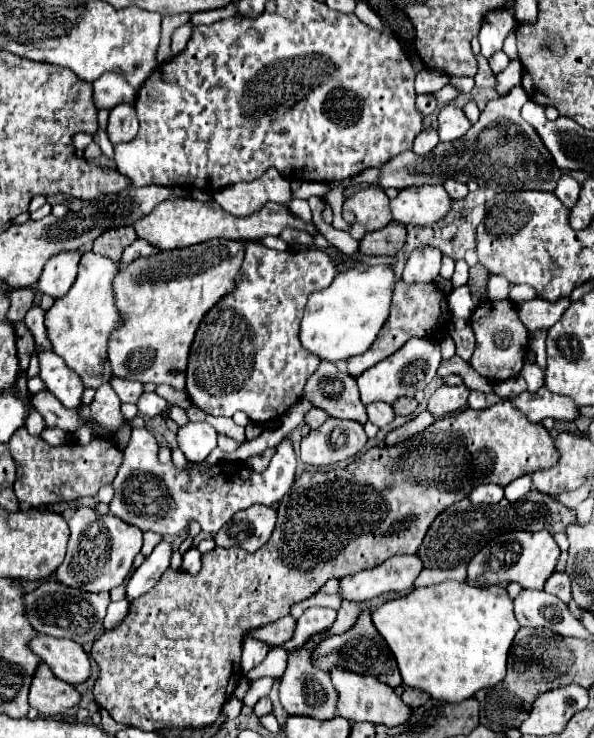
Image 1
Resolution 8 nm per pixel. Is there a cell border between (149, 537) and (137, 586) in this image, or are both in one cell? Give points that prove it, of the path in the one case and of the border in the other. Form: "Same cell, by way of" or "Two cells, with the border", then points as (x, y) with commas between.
Two cells, with the border (145, 557), (148, 557), (152, 553), (152, 550), (154, 550), (154, 548), (164, 538)

